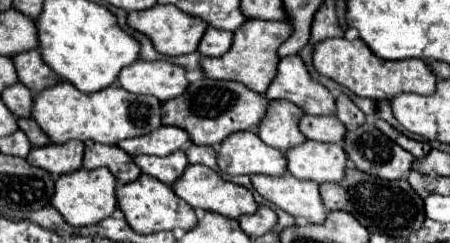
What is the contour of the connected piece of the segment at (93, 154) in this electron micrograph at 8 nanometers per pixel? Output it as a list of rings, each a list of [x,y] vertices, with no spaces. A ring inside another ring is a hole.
[[[86,142],[84,168],[94,170],[106,166],[118,180],[134,182],[142,172],[134,164],[132,156],[118,146],[102,146],[98,142]]]

